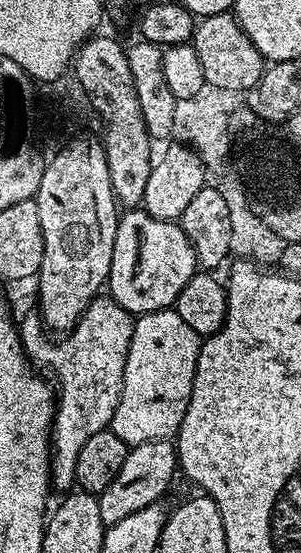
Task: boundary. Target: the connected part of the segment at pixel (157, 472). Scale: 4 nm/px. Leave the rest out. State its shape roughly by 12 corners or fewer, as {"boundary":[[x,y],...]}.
{"boundary":[[160,438],[132,447],[97,495],[105,527],[161,502],[178,470]]}

